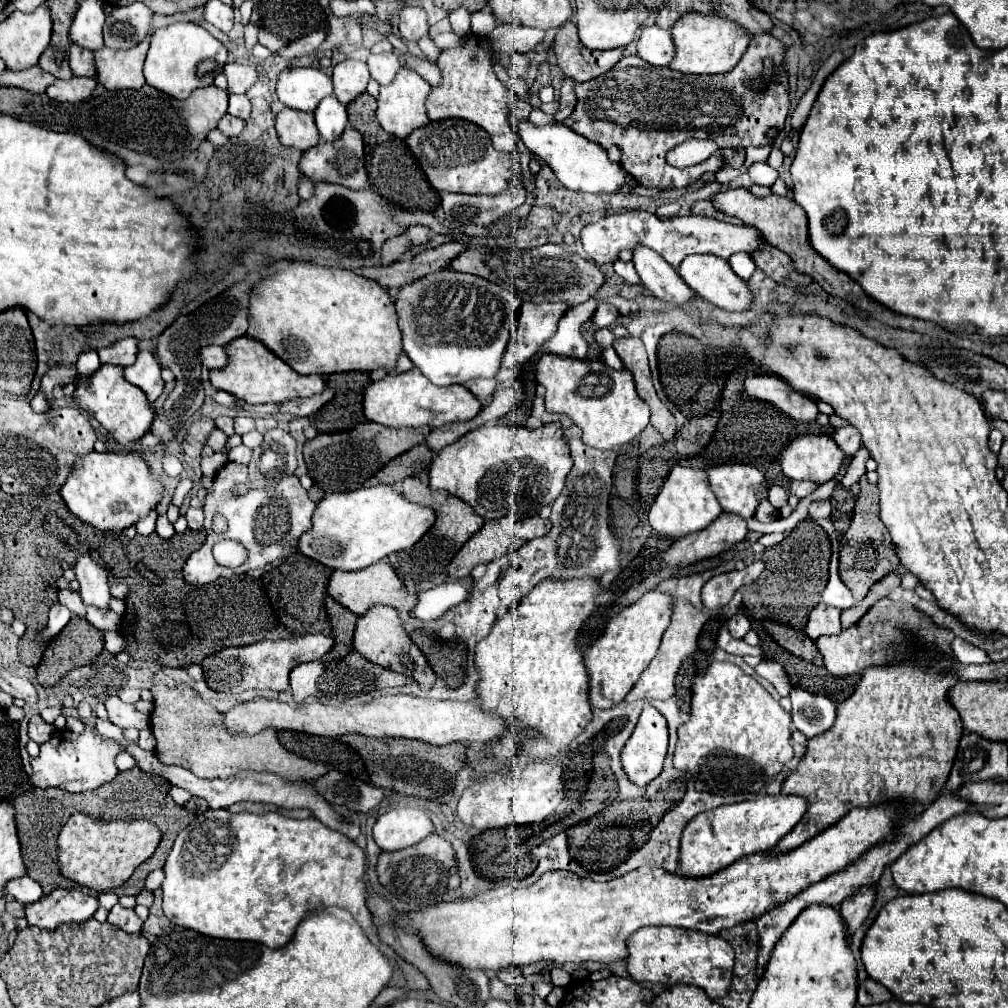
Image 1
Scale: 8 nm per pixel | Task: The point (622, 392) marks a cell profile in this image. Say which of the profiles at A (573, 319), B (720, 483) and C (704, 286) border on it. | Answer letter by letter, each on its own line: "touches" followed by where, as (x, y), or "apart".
A: touches (562, 355)
B: apart
C: apart

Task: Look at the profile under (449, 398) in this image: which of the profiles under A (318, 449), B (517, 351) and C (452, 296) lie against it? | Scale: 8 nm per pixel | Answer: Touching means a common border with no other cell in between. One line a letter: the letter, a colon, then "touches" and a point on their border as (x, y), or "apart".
A: touches (398, 427)
B: apart
C: touches (433, 382)

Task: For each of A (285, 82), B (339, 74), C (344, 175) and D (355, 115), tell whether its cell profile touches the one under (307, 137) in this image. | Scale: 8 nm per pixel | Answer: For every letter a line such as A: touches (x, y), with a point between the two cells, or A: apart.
A: touches (299, 109)
B: apart
C: touches (312, 147)
D: apart

